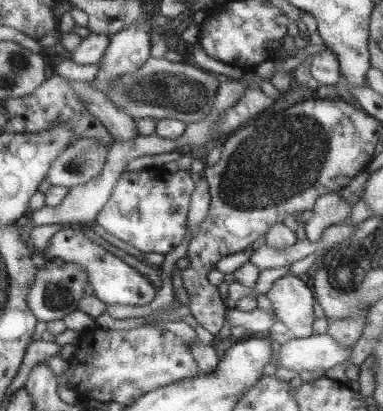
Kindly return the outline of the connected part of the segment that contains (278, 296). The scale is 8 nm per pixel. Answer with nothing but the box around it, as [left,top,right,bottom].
[267,273,317,338]

